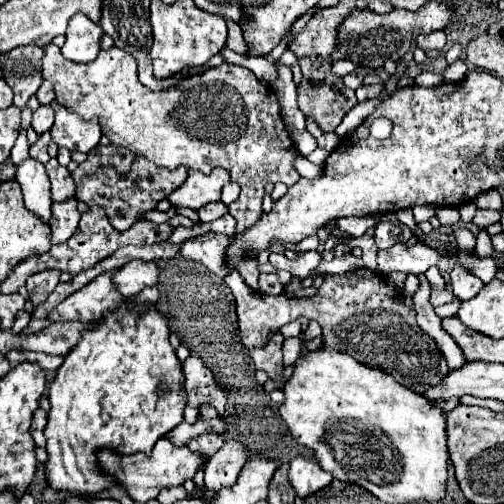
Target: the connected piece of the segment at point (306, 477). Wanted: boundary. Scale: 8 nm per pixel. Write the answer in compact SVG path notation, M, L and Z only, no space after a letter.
M296 456L290 462L290 482L300 498L328 486L332 482L332 474L322 470L320 464L306 456Z

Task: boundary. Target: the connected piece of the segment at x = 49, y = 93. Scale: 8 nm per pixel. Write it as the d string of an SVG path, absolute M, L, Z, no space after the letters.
M44 80L44 82L42 82L42 86L40 86L40 88L38 88L38 92L36 92L36 98L40 100L40 104L50 104L50 102L54 100L54 90L52 90L52 82Z

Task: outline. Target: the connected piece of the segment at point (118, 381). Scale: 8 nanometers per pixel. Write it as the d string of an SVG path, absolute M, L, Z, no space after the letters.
M130 298L108 310L98 326L82 332L78 344L68 352L48 388L48 400L52 408L48 412L48 424L44 430L48 440L46 478L54 490L78 490L88 494L106 490L114 482L112 478L100 474L100 468L96 466L94 452L100 446L108 446L124 454L150 450L158 438L184 420L182 410L186 406L186 394L182 364L170 346L168 336L170 326L164 314L154 304L132 306Z

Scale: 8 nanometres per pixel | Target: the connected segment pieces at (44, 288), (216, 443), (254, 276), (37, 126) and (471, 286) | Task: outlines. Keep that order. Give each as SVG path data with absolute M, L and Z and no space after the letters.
M46 270L46 272L40 272L40 274L34 274L28 282L26 282L26 288L28 288L28 296L32 300L34 306L42 304L48 294L54 290L54 286L60 282L60 274L56 270Z
M204 434L204 436L200 436L200 438L194 438L192 444L188 444L188 448L190 448L192 452L198 452L198 454L204 456L204 458L210 458L216 450L222 448L220 442L224 442L224 440L222 440L222 438L216 438L216 434Z
M246 256L244 262L240 266L236 266L236 270L240 272L242 280L254 290L254 294L262 294L260 288L258 288L258 274L260 272L258 272L258 260L256 260L256 256Z
M40 106L32 116L32 128L38 134L48 132L52 128L52 122L54 122L54 110L50 106Z
M454 266L454 270L450 272L450 286L452 286L454 296L458 296L460 300L468 300L468 298L474 298L482 290L484 282L476 278L474 274L466 272L464 268Z

